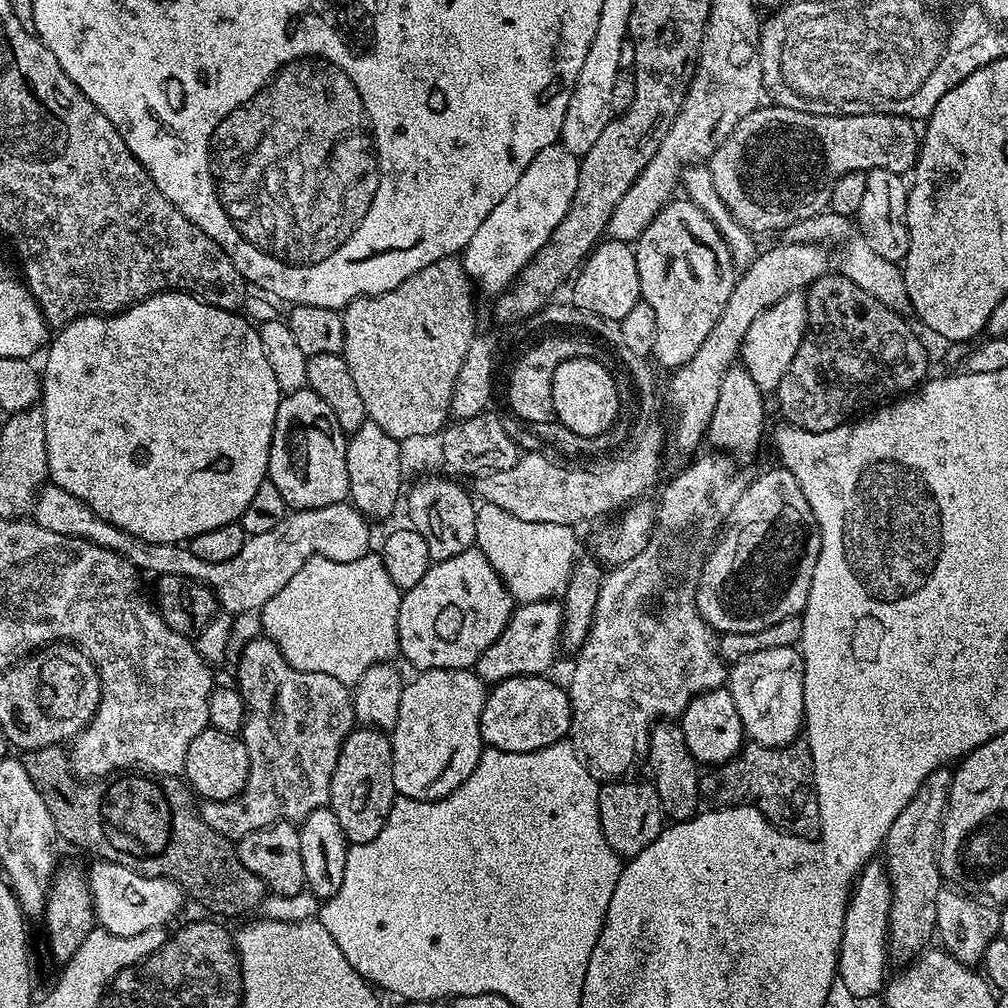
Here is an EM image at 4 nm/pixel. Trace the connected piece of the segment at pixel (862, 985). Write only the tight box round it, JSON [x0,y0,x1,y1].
[836,859,892,1002]

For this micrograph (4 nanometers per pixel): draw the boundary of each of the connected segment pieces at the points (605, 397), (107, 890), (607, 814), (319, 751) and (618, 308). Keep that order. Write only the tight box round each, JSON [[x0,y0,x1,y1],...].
[[554,356,622,436],[86,862,186,936],[598,778,666,858],[198,638,358,842],[570,239,642,321]]

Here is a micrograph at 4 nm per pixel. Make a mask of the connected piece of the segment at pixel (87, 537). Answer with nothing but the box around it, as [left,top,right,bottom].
[34,482,372,614]

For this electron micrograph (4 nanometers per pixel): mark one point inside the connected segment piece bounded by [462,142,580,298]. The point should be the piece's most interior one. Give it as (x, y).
(521, 224)

